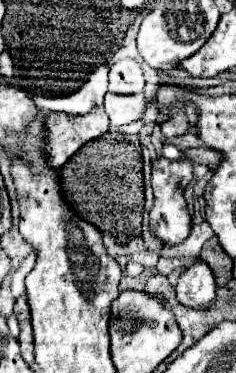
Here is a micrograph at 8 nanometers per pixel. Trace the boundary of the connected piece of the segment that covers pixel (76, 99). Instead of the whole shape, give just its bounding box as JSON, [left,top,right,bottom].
[32,63,109,115]

